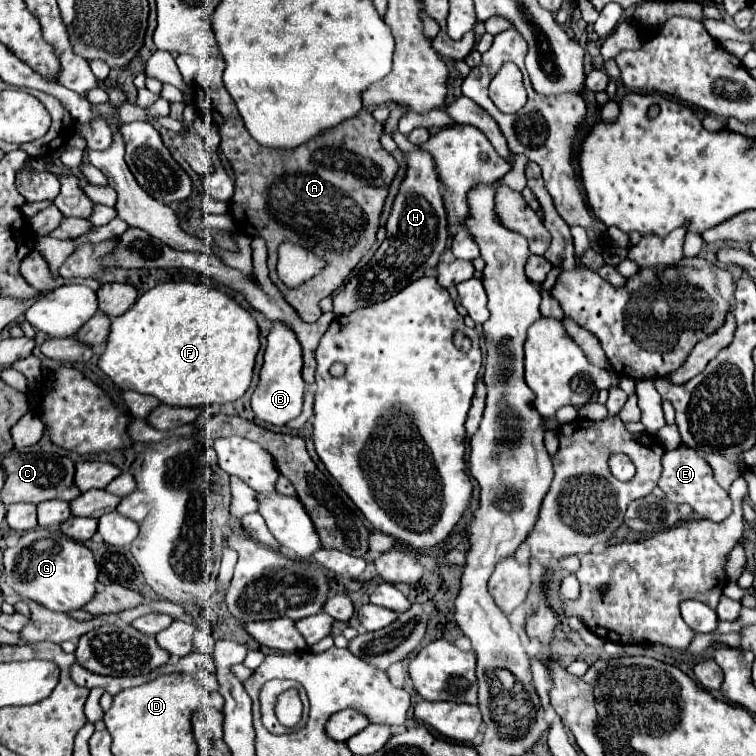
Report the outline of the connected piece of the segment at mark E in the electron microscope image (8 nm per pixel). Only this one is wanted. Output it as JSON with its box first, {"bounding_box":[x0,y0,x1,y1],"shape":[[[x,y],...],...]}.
{"bounding_box":[658,444,732,522],"shape":[[[682,444],[676,450],[664,452],[662,468],[664,470],[658,480],[658,486],[662,488],[662,492],[670,502],[686,502],[694,508],[694,512],[712,522],[722,522],[726,516],[732,514],[732,500],[728,492],[718,486],[718,482],[712,476],[712,468],[696,450]]]}

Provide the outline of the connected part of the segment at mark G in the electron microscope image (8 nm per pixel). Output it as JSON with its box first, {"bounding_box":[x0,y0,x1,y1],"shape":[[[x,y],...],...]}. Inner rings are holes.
{"bounding_box":[4,528,98,614],"shape":[[[34,528],[22,534],[14,548],[4,550],[4,576],[6,584],[12,586],[24,600],[68,614],[72,610],[80,610],[94,598],[98,568],[94,554],[84,544],[70,540],[62,532]]]}

